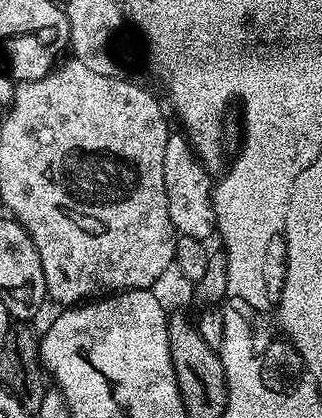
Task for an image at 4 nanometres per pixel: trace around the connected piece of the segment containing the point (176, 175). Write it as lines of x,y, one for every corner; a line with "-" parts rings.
172,132
168,136
168,144
164,148
164,188
168,196
168,216
172,220
175,231
181,236
192,236
193,238
200,238
203,240
209,239
209,234
213,235
216,230
216,223
214,221
214,199
212,197
212,175
210,171
206,169
203,162
198,159
198,153
196,153
193,146
190,145
190,140
186,137
185,133

